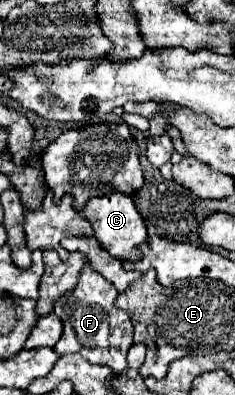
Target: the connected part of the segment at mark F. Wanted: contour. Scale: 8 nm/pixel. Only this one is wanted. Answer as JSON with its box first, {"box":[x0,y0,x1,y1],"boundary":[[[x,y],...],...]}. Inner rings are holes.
{"box":[54,265,132,375],"boundary":[[[86,265],[80,271],[78,285],[68,297],[56,301],[54,311],[56,315],[64,321],[64,333],[62,339],[54,345],[56,353],[60,355],[72,355],[80,353],[86,357],[90,363],[106,365],[110,367],[116,375],[126,369],[126,353],[132,345],[132,321],[126,311],[120,311],[114,307],[114,301],[118,297],[116,287],[104,279],[100,273],[96,273],[90,265]]]}

